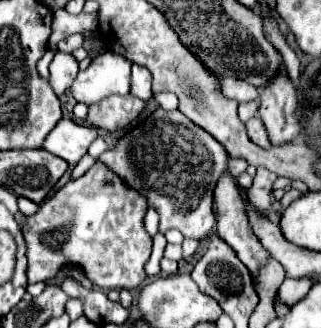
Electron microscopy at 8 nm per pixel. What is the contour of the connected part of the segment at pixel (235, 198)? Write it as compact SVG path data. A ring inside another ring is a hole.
M224 171L224 175L218 179L218 185L214 189L214 203L216 203L216 221L218 221L216 231L218 231L218 237L224 239L236 251L236 255L242 259L244 265L250 267L250 273L254 275L260 269L260 263L264 263L264 259L268 259L268 253L260 245L258 237L252 233L252 225L250 225L248 215L246 215L246 201L242 199L242 195L238 191L238 185L228 171Z

